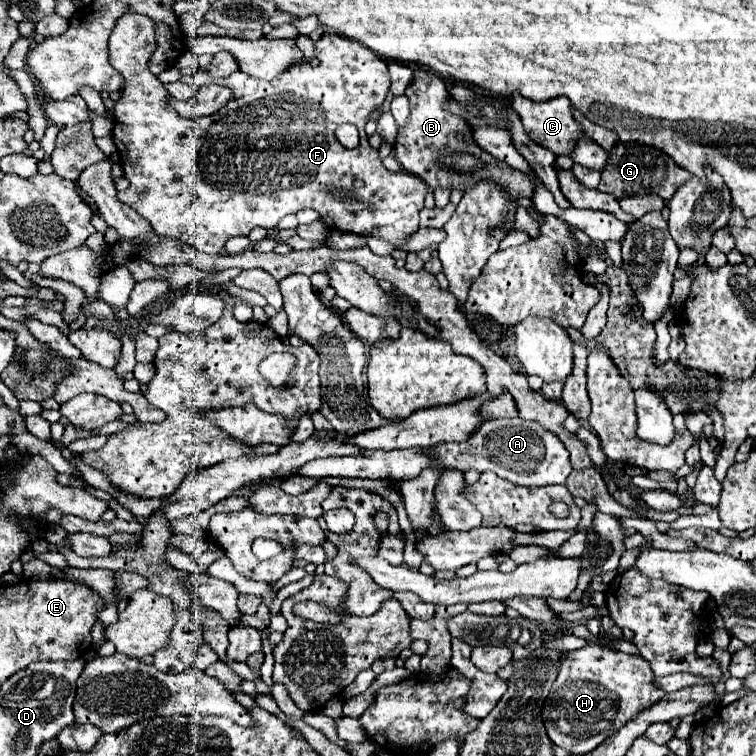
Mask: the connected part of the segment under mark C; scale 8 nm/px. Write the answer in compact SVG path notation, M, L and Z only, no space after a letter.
M514 92L512 94L512 108L520 116L520 120L524 124L524 130L530 136L530 140L540 144L542 148L552 150L556 156L568 154L574 148L574 140L578 140L582 136L582 128L574 120L572 112L570 112L572 104L570 104L570 100L566 100L566 96L558 96L554 100L534 104L532 100L526 100L524 96L518 96L518 92Z

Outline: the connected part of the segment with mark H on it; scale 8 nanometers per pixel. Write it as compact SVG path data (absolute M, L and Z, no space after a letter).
M588 644L568 652L560 660L558 678L542 706L542 720L554 746L560 746L570 754L586 754L662 696L664 692L656 688L654 672L642 656L628 656L624 652Z

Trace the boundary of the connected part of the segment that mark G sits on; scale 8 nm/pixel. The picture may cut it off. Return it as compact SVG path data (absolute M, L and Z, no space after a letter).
M618 142L616 148L608 152L606 168L602 170L602 180L598 184L600 192L612 194L616 200L622 200L622 196L636 196L636 194L658 194L664 200L670 200L672 194L678 190L682 182L686 182L690 176L684 168L678 168L670 156L666 156L658 148L650 148L646 144L622 144Z

